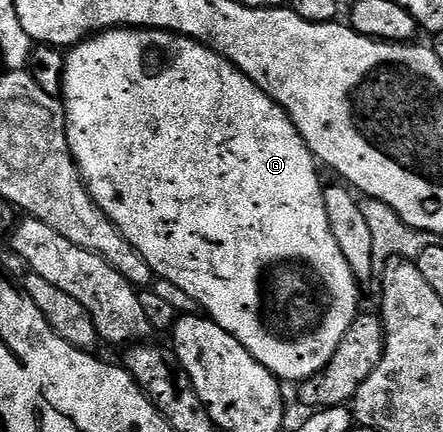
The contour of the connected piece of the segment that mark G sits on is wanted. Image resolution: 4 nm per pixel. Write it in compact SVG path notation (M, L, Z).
M103 30L77 43L65 54L65 79L61 92L67 140L89 195L121 229L133 248L141 253L143 260L147 260L154 275L175 284L175 288L183 288L183 292L187 292L187 296L191 296L191 300L195 300L198 307L215 324L219 324L219 328L231 332L231 336L235 336L235 340L239 340L239 344L243 344L243 348L247 348L247 352L251 352L251 356L255 356L255 360L259 360L259 364L263 364L263 368L270 370L282 383L300 384L318 374L331 356L335 356L343 336L347 336L347 328L351 328L357 318L359 283L351 268L347 268L347 260L343 260L343 252L339 252L335 236L331 236L331 224L327 224L325 186L317 175L319 163L284 108L209 46L182 34L172 34L169 30Z

